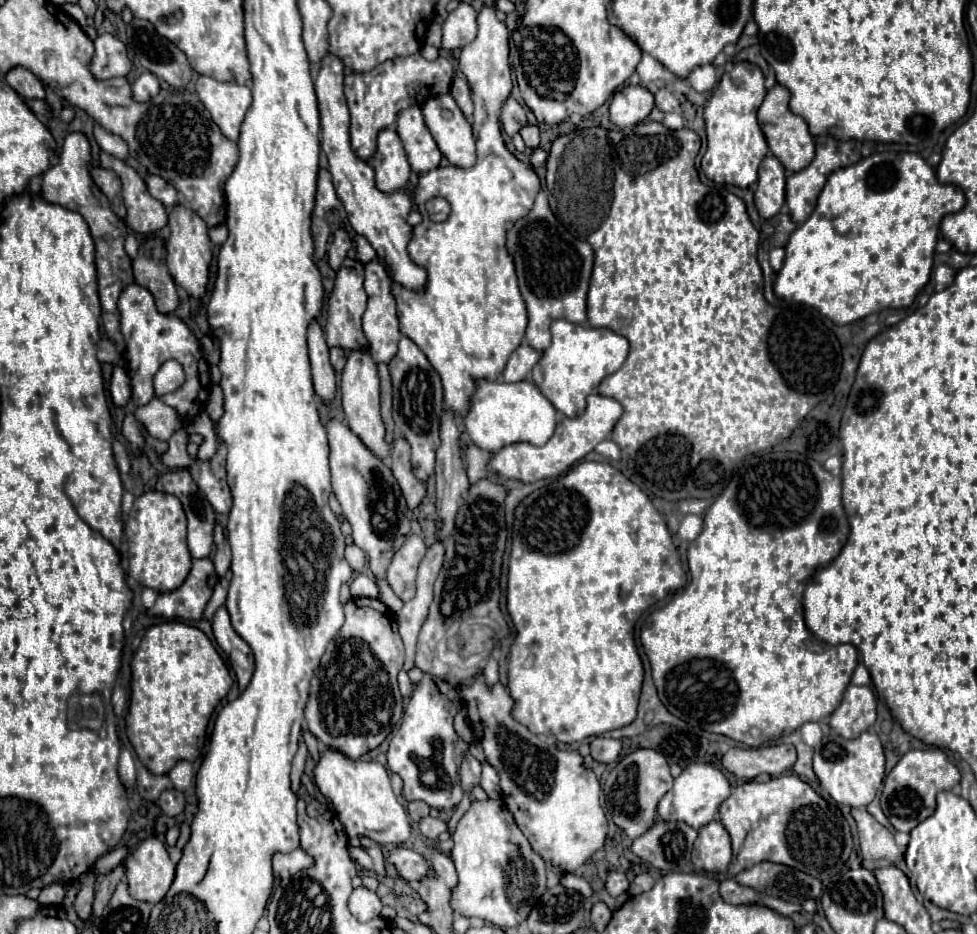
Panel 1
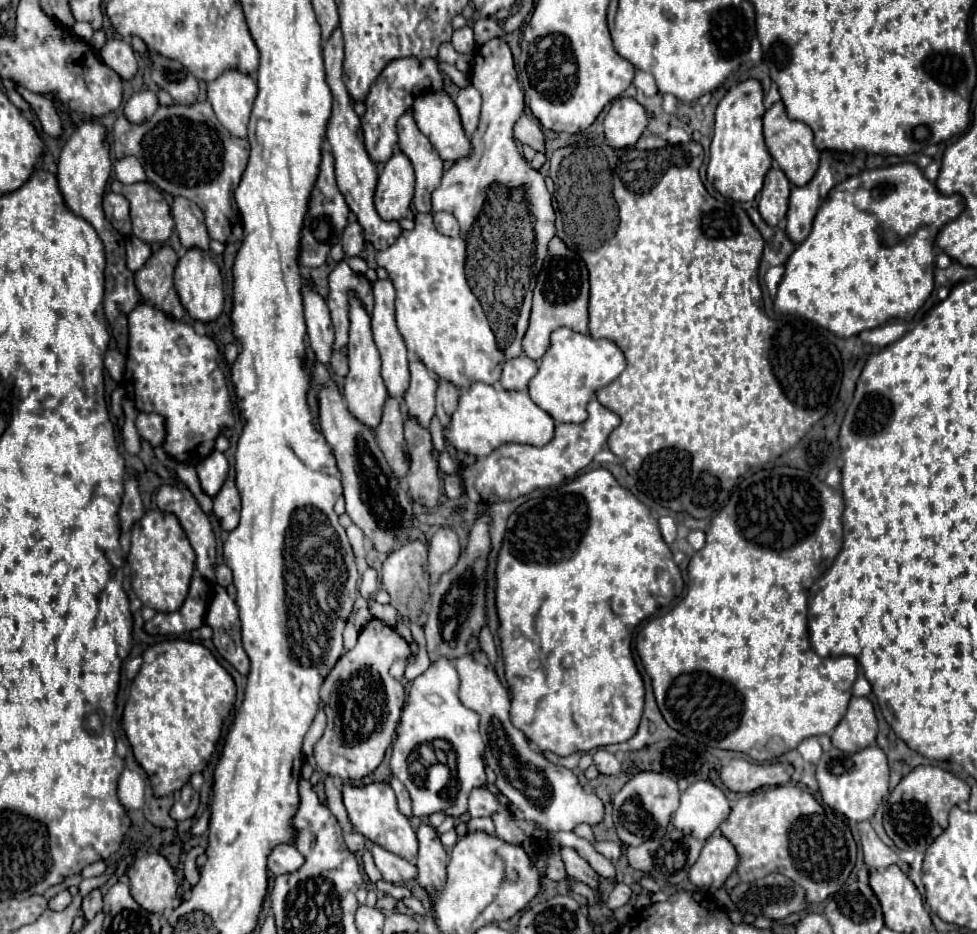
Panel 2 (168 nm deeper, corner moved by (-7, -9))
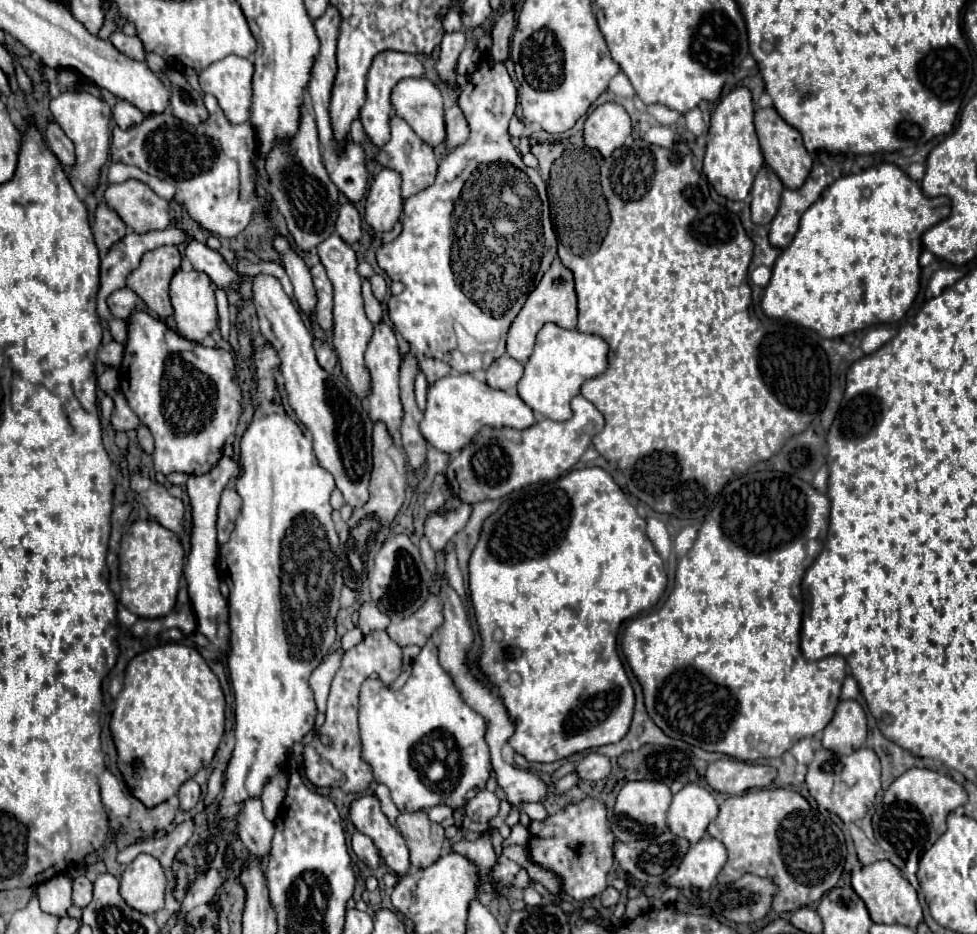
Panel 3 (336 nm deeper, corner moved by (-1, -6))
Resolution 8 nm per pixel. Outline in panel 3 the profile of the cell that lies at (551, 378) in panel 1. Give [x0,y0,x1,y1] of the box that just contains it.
[517,323,609,421]

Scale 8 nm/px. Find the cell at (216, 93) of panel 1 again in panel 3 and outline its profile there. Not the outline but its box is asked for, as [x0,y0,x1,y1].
[199,55,253,125]

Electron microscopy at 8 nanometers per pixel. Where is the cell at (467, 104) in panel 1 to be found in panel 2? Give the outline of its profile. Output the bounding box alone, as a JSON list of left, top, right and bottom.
[455,86,481,136]

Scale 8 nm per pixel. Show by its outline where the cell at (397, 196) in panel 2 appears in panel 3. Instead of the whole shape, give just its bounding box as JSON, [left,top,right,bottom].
[365,167,403,233]

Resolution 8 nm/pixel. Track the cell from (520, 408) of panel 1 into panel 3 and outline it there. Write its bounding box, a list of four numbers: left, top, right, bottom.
[421,375,537,453]

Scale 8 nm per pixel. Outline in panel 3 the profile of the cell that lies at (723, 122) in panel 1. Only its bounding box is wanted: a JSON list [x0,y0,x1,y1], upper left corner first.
[703,87,763,201]

